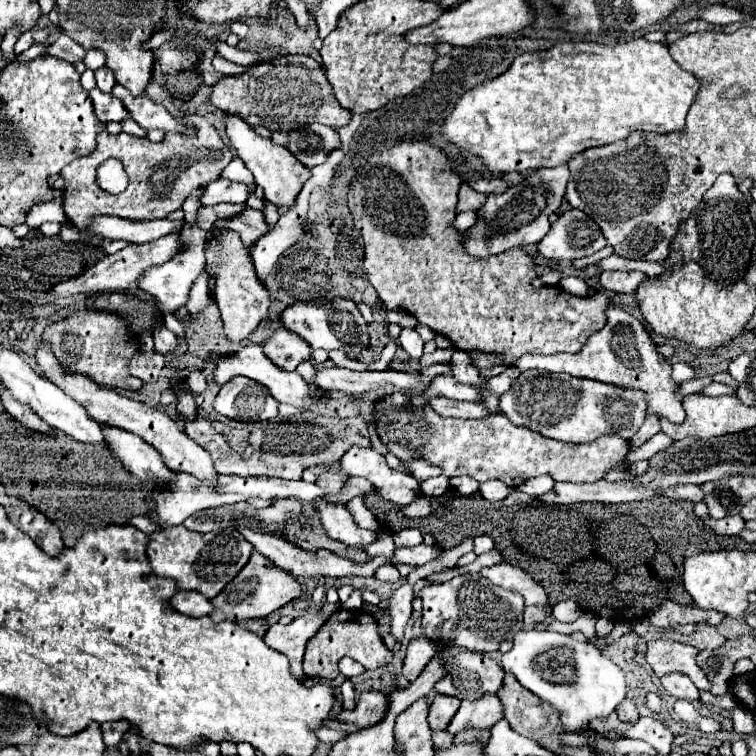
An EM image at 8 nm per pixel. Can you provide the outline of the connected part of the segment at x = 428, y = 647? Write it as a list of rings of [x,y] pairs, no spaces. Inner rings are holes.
[[[418,636],[408,644],[406,650],[406,658],[404,658],[404,666],[402,666],[402,676],[406,680],[414,680],[424,666],[428,664],[428,660],[432,660],[432,656],[436,654],[436,644],[432,644],[426,636]]]

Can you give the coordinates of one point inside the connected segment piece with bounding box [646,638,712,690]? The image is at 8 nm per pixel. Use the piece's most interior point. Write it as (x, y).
(665, 656)

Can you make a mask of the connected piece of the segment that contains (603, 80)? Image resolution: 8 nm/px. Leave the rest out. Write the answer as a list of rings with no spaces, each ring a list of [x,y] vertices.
[[[644,38],[614,46],[598,42],[558,42],[550,50],[520,54],[504,74],[488,78],[464,92],[440,128],[442,136],[454,144],[462,156],[478,156],[488,172],[526,172],[566,164],[574,154],[626,138],[632,130],[660,134],[682,130],[698,88],[696,78],[682,70],[680,64],[672,60],[668,48],[658,42]]]

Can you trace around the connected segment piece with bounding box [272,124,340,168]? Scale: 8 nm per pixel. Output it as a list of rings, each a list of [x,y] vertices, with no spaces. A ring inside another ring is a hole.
[[[312,124],[306,128],[290,132],[272,132],[272,140],[280,146],[286,146],[304,166],[318,166],[328,156],[328,150],[340,146],[338,134],[334,128],[324,124]]]

